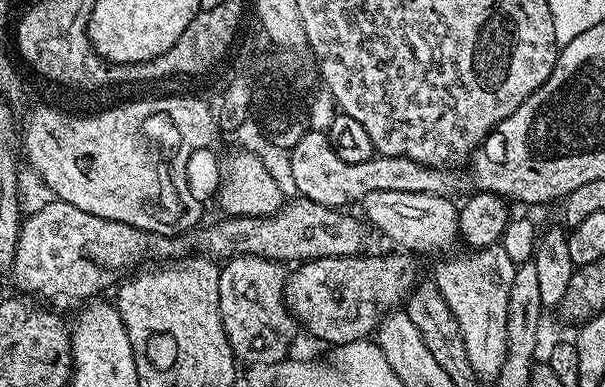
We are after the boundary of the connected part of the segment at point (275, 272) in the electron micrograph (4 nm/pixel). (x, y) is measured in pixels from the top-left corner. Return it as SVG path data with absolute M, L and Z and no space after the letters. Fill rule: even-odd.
M248 253L236 255L219 271L219 302L223 313L223 330L231 349L244 366L272 365L288 360L295 341L297 322L287 310L283 288L288 270L282 261L270 261Z

